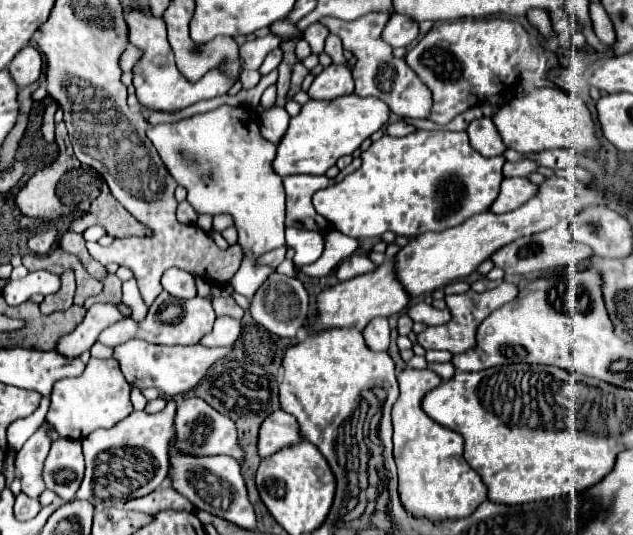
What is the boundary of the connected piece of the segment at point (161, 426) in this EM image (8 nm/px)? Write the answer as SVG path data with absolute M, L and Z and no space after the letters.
M168 401L162 413L148 415L132 411L110 429L96 429L82 439L86 457L86 475L74 499L90 501L96 509L102 505L122 505L134 497L144 497L158 489L168 475L168 441L172 437L176 401Z

